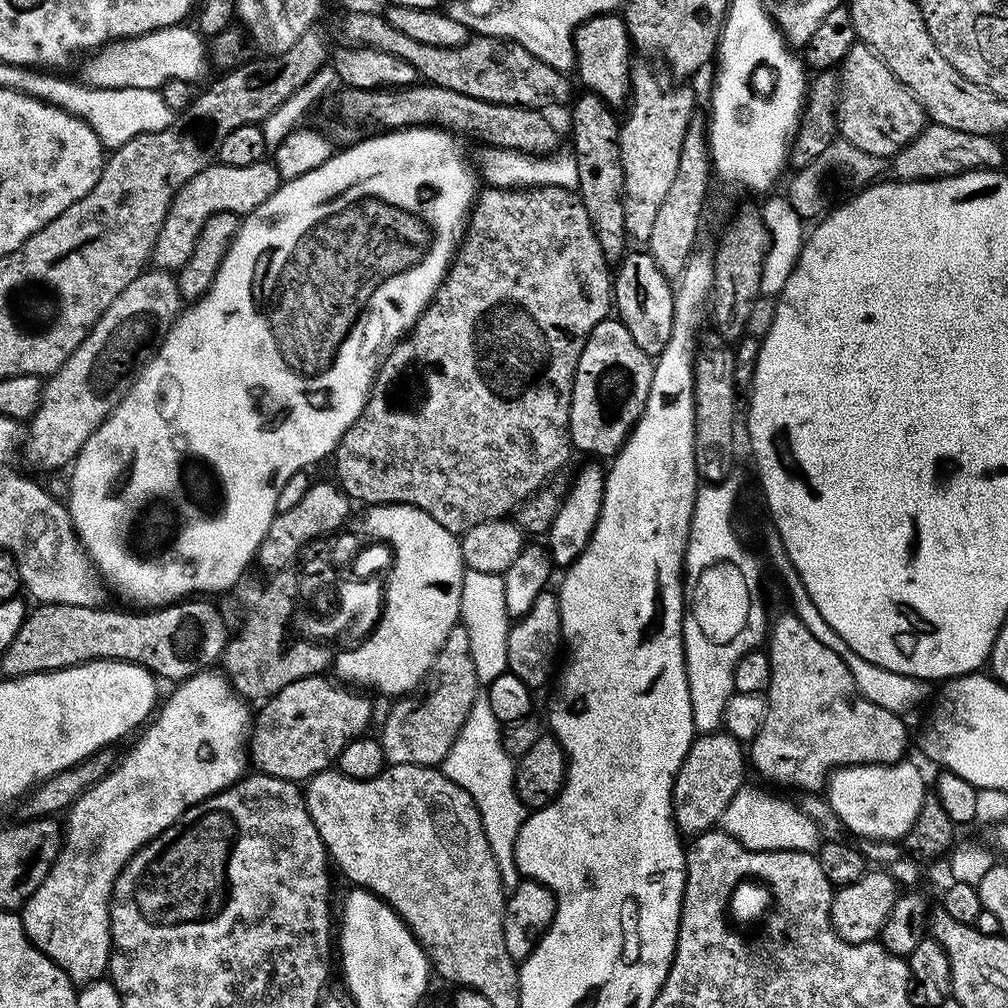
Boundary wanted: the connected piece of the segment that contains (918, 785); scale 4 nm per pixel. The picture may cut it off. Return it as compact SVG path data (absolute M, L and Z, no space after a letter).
M901 762L898 764L855 764L849 768L838 768L831 776L828 777L828 783L826 785L826 803L830 809L833 817L837 816L854 835L860 836L864 840L886 840L889 842L900 842L907 837L910 829L914 826L914 822L918 818L918 810L922 810L922 802L926 798L926 792L924 792L924 776L920 773L920 768L916 764L908 764L909 762Z

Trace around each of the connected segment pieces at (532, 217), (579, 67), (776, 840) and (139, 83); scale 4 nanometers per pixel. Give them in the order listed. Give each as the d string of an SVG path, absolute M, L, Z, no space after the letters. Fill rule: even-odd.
M485 187L476 197L476 203L472 206L472 215L468 217L468 231L465 232L459 248L456 249L456 255L452 258L452 264L448 267L448 272L444 275L444 280L440 284L440 289L432 295L432 300L428 307L418 318L418 322L408 333L403 342L397 342L392 345L390 351L383 357L382 363L377 367L376 378L372 382L372 390L368 393L368 401L364 403L362 414L352 423L350 430L342 434L334 453L336 460L336 476L340 489L347 494L349 500L359 502L361 500L364 506L391 506L394 504L409 504L415 508L420 508L438 526L446 526L446 530L457 534L463 534L470 530L470 526L478 526L478 522L490 522L491 520L502 520L511 517L515 513L520 503L530 494L534 494L554 475L555 472L561 471L568 460L568 455L573 455L572 435L568 427L570 426L570 406L572 405L572 383L574 374L578 366L578 358L586 346L586 338L598 326L598 322L609 319L610 313L614 308L612 298L612 281L613 273L610 271L610 261L602 254L602 246L598 246L598 238L594 234L594 226L590 226L590 217L586 214L586 206L582 206L579 195L571 188L494 188Z
M605 14L592 16L574 32L574 43L576 45L576 63L574 65L575 75L580 75L583 87L587 91L594 92L598 98L602 98L613 110L620 110L627 105L632 90L632 73L630 71L630 59L628 60L628 48L630 52L630 41L628 39L628 28L624 25L623 15Z
M742 786L734 798L730 798L730 806L722 814L719 827L730 834L742 846L759 852L777 852L790 850L791 852L815 853L822 843L820 836L821 825L811 820L805 812L794 804L786 804L766 792L759 792L756 788Z
M175 24L129 40L113 40L97 48L80 68L79 79L92 88L159 89L168 79L196 82L209 67L205 37L195 27Z

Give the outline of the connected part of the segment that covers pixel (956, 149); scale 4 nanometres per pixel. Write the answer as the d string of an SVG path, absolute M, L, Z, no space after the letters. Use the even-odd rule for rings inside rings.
M929 123L922 129L915 138L900 151L897 156L891 157L891 175L895 179L901 180L935 180L937 178L951 178L959 172L969 172L975 168L995 168L999 169L1004 160L1004 152L999 148L997 141L990 136L982 134L970 134L962 130L950 130L950 126Z

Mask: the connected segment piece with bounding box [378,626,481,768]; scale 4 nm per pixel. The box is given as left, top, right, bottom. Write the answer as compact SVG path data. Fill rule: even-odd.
M463 626L454 627L446 634L446 642L438 650L432 669L419 689L399 697L389 710L378 733L385 761L389 765L409 764L423 768L443 765L452 756L452 747L466 718L473 715L476 689L480 687L467 630Z

